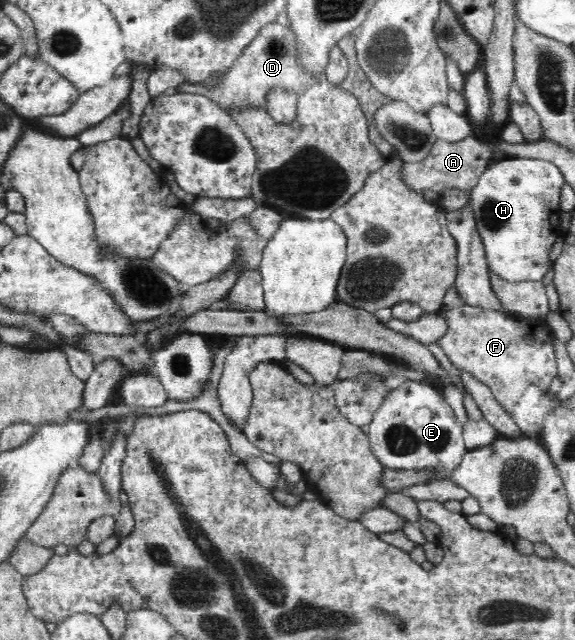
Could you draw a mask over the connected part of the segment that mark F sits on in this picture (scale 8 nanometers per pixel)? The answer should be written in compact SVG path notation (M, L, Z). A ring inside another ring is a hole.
M466 305L459 308L445 308L445 316L448 321L448 329L437 343L454 367L464 372L470 372L476 380L488 385L500 405L505 405L515 385L528 383L538 386L542 391L549 390L549 386L557 376L557 365L551 343L554 334L545 318L524 317L515 314L508 317L498 310L485 310L478 306Z

